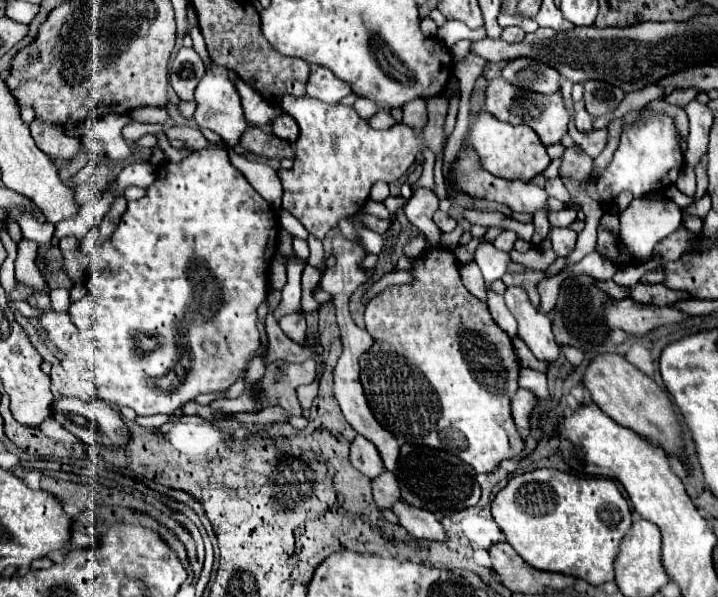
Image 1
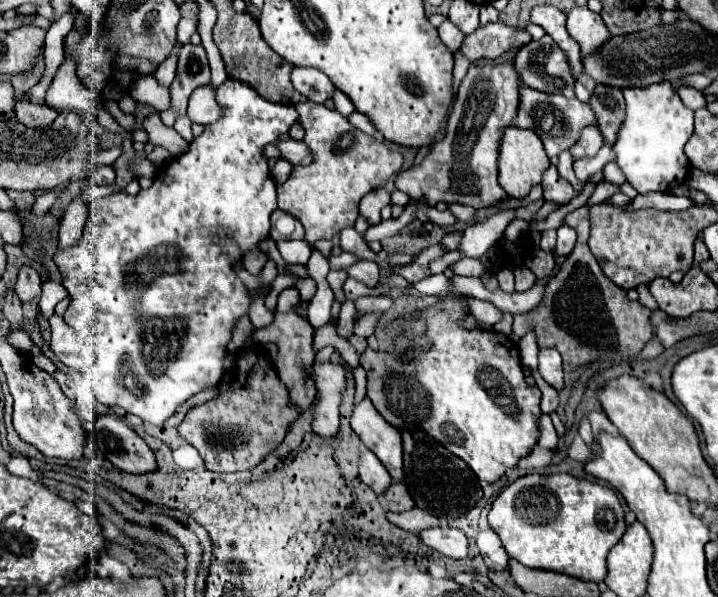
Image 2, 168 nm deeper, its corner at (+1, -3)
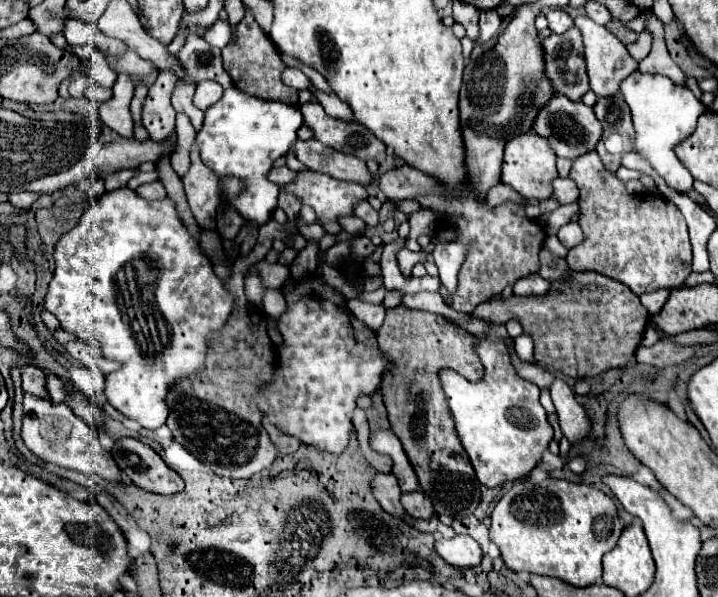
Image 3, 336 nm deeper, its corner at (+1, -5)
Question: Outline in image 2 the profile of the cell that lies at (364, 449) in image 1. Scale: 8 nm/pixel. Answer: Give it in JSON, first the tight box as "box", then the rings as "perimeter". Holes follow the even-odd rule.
{"box":[358,447,392,495],"perimeter":[[[362,447],[360,451],[360,463],[358,463],[358,471],[360,471],[360,479],[376,493],[376,495],[382,495],[386,491],[386,487],[392,483],[386,467],[378,461],[378,457]]]}

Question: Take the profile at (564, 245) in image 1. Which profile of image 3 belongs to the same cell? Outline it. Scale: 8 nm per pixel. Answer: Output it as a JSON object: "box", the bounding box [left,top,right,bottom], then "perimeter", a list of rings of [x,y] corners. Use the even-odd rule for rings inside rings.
{"box":[558,221,584,249],"perimeter":[[[570,221],[568,225],[564,225],[560,231],[558,231],[558,239],[564,247],[572,249],[576,245],[580,245],[584,241],[584,233],[580,229],[580,225],[576,221]]]}

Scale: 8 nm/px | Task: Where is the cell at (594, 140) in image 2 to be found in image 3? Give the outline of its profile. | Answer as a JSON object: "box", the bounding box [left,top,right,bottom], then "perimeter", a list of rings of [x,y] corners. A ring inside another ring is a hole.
{"box":[566,153,692,295],"perimeter":[[[586,153],[578,157],[572,165],[570,179],[576,181],[580,189],[580,227],[586,235],[584,243],[570,249],[566,261],[572,271],[596,271],[606,277],[618,279],[624,285],[628,285],[636,295],[668,289],[668,287],[680,287],[684,279],[692,273],[692,245],[688,239],[688,227],[680,213],[680,209],[670,203],[662,195],[650,195],[650,193],[628,193],[624,187],[624,181],[620,181],[614,173],[606,171],[602,161],[598,159],[598,153]]]}

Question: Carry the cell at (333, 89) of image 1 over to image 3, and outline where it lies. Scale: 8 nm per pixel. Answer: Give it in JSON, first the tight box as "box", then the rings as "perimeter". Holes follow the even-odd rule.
{"box":[282,67,310,91],"perimeter":[[[286,67],[286,69],[282,71],[282,81],[284,81],[284,85],[294,87],[294,89],[298,89],[298,91],[310,87],[310,79],[306,79],[306,75],[304,75],[302,71],[292,69],[292,67]]]}

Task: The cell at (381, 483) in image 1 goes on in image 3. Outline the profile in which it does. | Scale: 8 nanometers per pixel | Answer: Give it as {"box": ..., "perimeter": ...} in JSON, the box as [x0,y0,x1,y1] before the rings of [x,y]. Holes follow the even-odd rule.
{"box":[402,491,436,519],"perimeter":[[[422,491],[402,495],[402,505],[404,505],[406,513],[414,519],[432,519],[432,517],[436,517],[436,511],[434,511],[434,505],[432,505],[430,497]]]}

